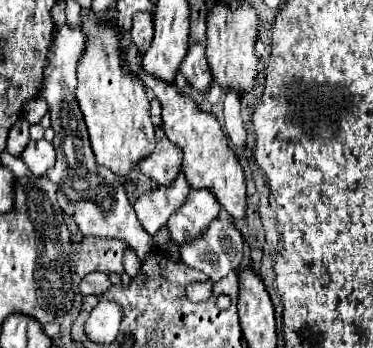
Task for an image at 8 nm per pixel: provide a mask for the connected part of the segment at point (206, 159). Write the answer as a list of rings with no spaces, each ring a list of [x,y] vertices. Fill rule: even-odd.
[[[127,44],[125,46],[125,68],[129,74],[133,74],[141,82],[145,82],[145,86],[149,90],[153,90],[155,98],[161,102],[161,106],[163,106],[163,130],[165,130],[167,138],[183,150],[183,174],[185,174],[189,186],[195,190],[197,188],[211,190],[215,194],[215,198],[219,200],[219,204],[223,206],[223,210],[229,214],[231,222],[243,220],[245,212],[247,212],[245,174],[243,174],[243,168],[239,166],[237,156],[229,148],[229,140],[223,134],[217,118],[213,114],[201,112],[197,108],[197,104],[189,96],[179,94],[173,84],[167,86],[167,82],[155,82],[155,78],[147,78],[139,70],[139,62],[141,62],[141,54],[139,54],[137,46]]]

